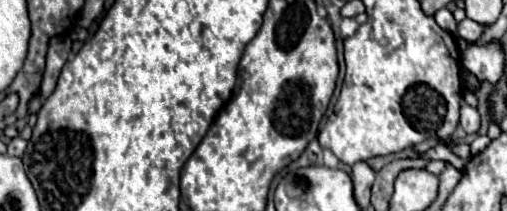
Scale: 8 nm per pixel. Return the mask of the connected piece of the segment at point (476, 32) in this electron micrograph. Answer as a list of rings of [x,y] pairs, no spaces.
[[[463,19],[463,21],[459,23],[459,27],[457,27],[457,33],[459,33],[465,41],[473,43],[473,41],[477,41],[489,27],[491,27],[491,25],[483,25],[483,23],[475,23],[475,21],[471,21],[471,19]]]

